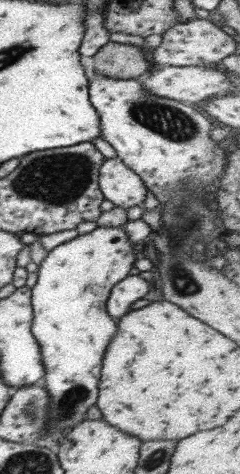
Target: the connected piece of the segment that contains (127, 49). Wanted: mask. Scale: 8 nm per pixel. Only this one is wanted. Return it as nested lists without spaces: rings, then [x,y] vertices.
[[[108,41],[92,56],[93,74],[108,78],[134,79],[146,74],[146,60],[138,46]]]

